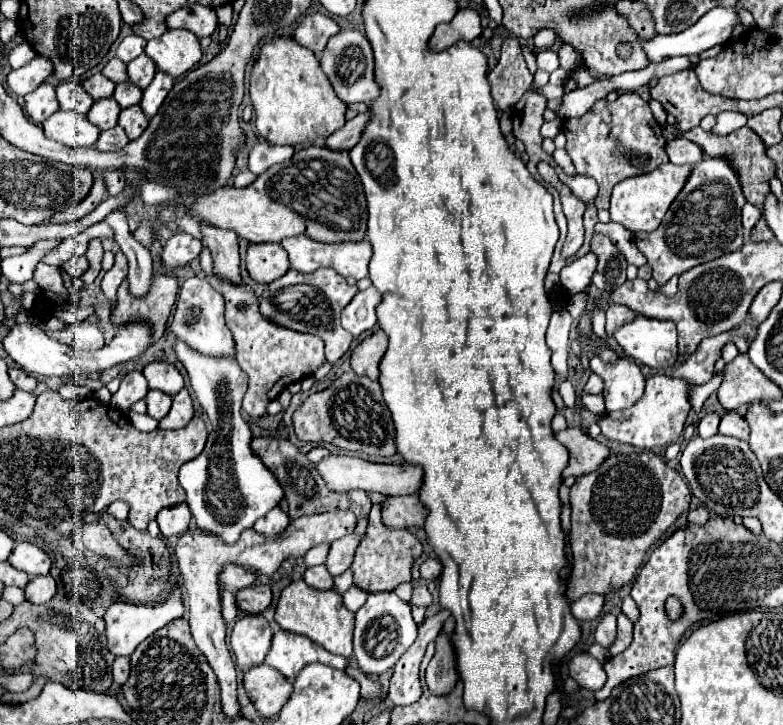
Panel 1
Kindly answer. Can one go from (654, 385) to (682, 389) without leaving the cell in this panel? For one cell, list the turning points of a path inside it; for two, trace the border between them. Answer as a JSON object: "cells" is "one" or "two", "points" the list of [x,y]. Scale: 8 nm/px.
{"cells":"one","points":[[667,385]]}

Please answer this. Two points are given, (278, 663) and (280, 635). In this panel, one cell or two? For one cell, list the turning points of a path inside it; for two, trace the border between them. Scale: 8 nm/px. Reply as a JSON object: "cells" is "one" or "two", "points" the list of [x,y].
{"cells":"one","points":[[280,649]]}

